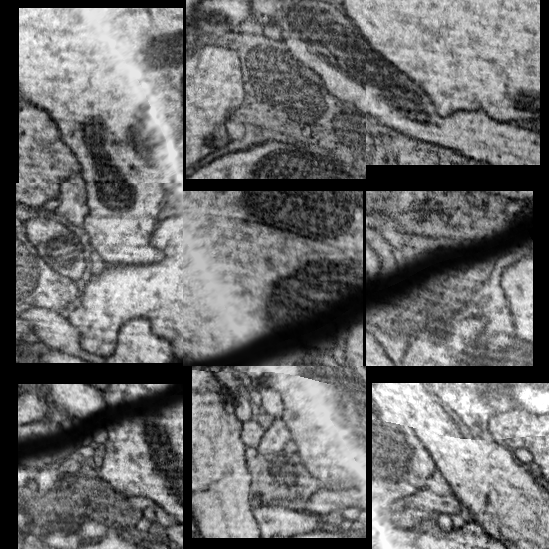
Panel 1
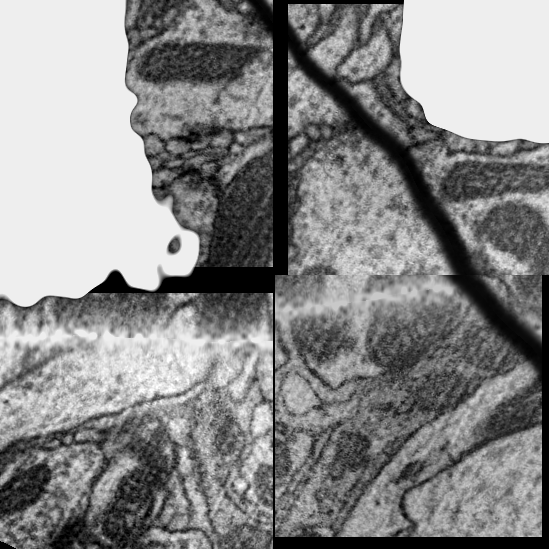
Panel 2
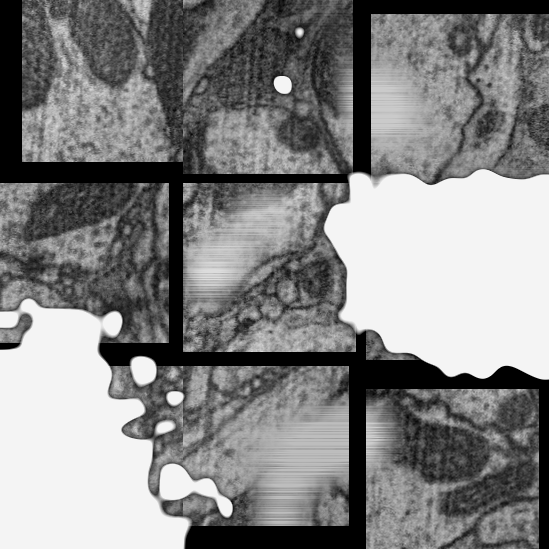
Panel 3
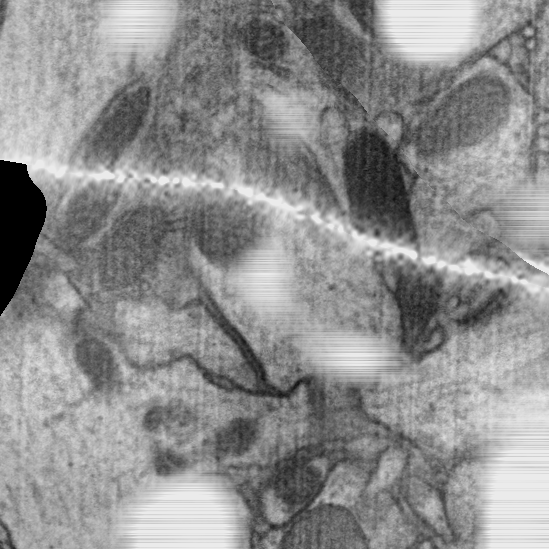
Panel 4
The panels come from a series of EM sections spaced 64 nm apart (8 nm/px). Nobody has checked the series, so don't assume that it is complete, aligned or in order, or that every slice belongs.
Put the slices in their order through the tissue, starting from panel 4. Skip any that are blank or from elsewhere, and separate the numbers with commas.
4, 1, 2, 3

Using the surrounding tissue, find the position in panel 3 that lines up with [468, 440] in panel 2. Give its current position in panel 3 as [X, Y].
[445, 172]

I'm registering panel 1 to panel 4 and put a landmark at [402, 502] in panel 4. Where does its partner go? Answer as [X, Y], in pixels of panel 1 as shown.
[34, 346]

